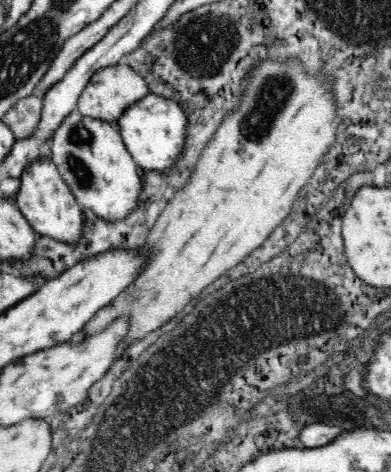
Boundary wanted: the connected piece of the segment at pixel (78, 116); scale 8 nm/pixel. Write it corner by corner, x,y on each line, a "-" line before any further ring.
75,109
57,125
49,143
50,159
87,213
117,222
137,207
141,191
139,167
127,151
115,121
87,117

